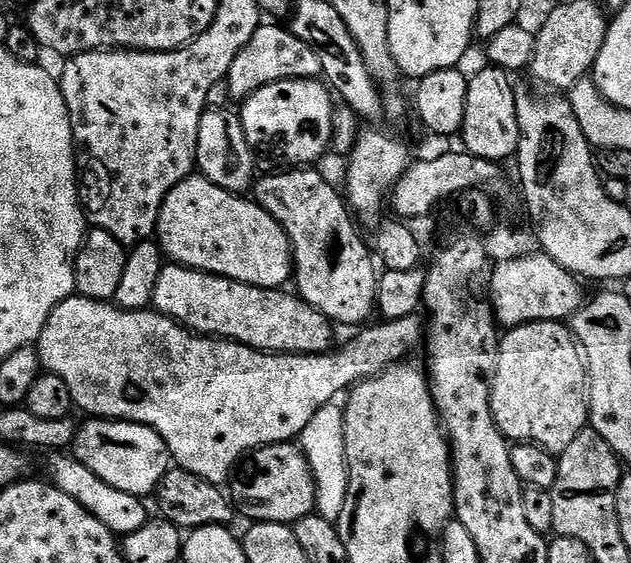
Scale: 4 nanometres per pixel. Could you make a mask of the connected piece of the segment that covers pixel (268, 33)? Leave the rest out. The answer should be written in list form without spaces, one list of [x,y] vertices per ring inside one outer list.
[[[280,23],[261,24],[258,31],[254,31],[254,39],[238,51],[234,63],[230,63],[230,71],[226,78],[229,98],[233,102],[243,103],[254,91],[266,87],[275,81],[288,81],[291,77],[311,77],[313,79],[321,76],[318,55],[302,39],[292,34],[291,28],[284,29]]]

